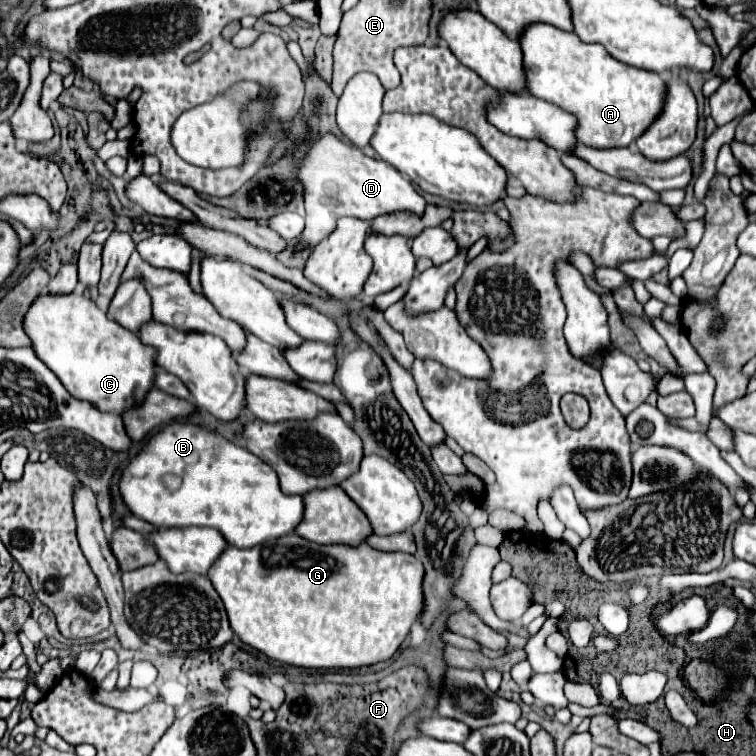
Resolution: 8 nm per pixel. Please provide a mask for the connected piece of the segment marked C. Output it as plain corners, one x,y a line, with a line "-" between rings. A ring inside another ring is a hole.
43,294
29,306
23,328
29,334
37,358
65,382
69,394
93,402
101,412
123,414
129,406
141,402
149,392
149,384
153,384
155,350
141,344
137,334
109,320
91,298

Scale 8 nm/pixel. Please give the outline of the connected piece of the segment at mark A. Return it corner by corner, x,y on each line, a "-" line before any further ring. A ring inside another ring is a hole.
533,24
521,32
521,50
525,66
525,90
543,98
577,118
577,142
593,148
621,148
631,146
647,126
657,118
665,100
665,80
649,70
627,66
609,56
601,44
583,44
573,32
555,30
549,24

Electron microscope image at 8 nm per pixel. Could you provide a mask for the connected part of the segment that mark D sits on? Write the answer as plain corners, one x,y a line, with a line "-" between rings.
301,110
283,124
283,138
273,146
269,158
265,160
265,166
273,166
283,154
295,150
299,142
307,142
305,158
299,162
297,170
297,180
303,186
307,212
307,226
301,234
301,242
305,246
315,246
325,236
329,236
335,230
337,218
343,216
371,222
381,214
391,214
397,210
411,210
415,214
423,214
427,202
415,192
413,184
399,170
395,170
383,160
365,156
357,146
345,144
335,134
323,134
313,140

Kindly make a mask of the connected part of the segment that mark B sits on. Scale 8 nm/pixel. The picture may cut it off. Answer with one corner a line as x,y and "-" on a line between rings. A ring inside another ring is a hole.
171,422
157,434
149,436
137,456
127,464
119,480
119,492
133,516
157,526
157,528
181,528
181,526
209,526
223,534
227,544
237,548
253,548
261,542
277,540
283,534
291,534
303,516
301,496
287,496
279,488
277,474
241,446
225,440
223,436
195,424
-
165,474
181,478
181,486
171,492
163,484

